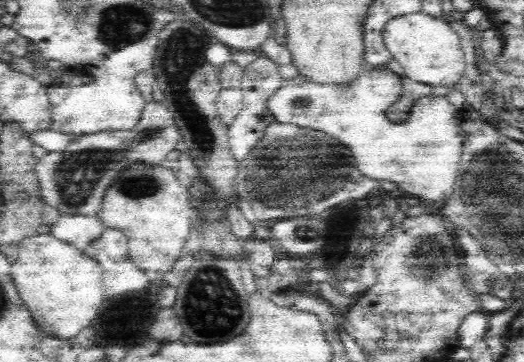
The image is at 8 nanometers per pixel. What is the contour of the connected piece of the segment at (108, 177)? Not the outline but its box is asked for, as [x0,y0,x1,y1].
[35,99,181,216]

